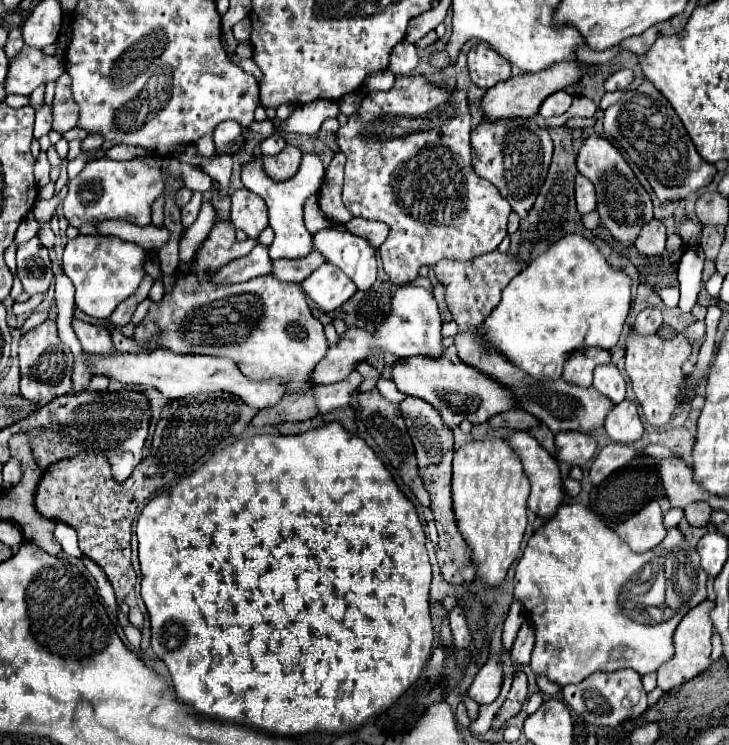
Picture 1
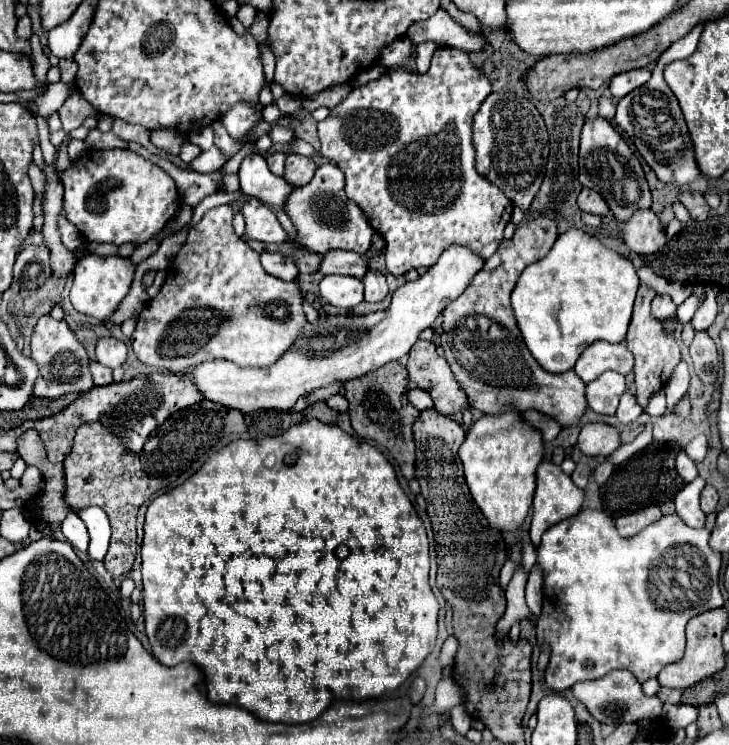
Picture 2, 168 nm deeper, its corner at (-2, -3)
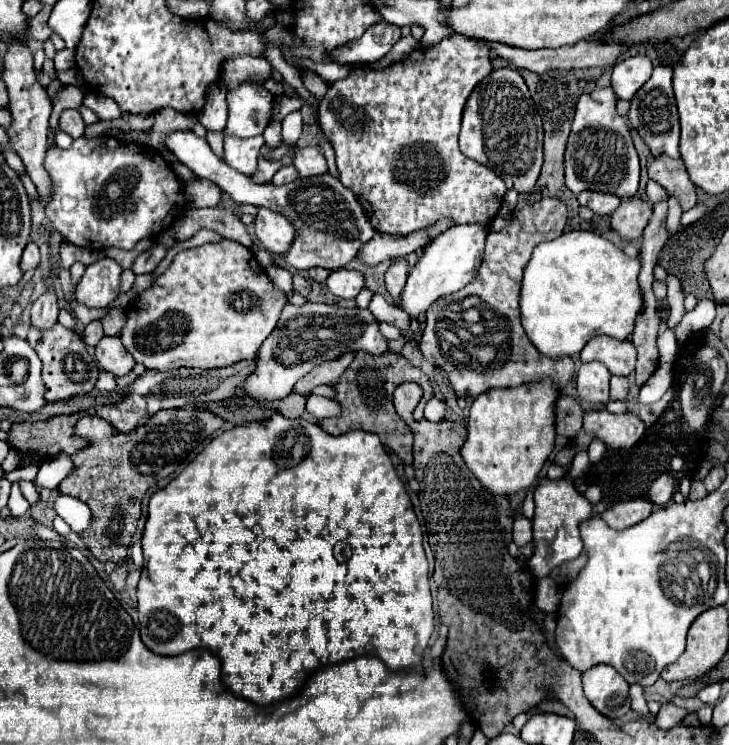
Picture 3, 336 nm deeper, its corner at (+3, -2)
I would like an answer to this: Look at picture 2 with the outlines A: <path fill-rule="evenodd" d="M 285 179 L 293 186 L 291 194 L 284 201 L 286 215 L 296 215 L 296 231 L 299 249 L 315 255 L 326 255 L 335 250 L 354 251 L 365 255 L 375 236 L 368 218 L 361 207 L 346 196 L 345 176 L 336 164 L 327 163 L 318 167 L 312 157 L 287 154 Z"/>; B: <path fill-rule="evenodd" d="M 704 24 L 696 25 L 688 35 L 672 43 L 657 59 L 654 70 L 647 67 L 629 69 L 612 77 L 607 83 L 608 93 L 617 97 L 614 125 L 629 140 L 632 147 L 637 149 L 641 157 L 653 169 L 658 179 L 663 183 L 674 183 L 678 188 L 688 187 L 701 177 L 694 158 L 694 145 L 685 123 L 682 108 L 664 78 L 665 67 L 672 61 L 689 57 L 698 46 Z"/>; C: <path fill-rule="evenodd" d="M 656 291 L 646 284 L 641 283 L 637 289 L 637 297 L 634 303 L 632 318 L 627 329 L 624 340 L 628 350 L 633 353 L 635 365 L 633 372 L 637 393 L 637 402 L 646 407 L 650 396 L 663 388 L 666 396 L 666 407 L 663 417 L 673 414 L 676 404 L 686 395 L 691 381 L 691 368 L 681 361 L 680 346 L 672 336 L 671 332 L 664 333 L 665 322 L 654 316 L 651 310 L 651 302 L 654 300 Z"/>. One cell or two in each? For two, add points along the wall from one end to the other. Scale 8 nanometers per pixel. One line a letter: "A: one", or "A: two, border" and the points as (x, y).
A: two, border (318, 167), (306, 184), (293, 187)
B: two, border (651, 72), (650, 77), (645, 82), (619, 99)
C: two, border (680, 359), (662, 385), (663, 387)

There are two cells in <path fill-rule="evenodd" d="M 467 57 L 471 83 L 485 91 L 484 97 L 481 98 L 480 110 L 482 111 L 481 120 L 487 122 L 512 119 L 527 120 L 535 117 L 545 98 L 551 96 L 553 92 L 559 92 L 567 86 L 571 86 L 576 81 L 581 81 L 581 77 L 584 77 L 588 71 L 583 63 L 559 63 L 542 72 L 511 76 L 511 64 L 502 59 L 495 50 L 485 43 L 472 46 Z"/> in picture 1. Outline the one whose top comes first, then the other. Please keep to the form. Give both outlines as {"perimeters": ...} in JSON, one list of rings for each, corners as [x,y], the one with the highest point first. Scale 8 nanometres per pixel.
{"perimeters":[[[[485,43],[472,46],[467,57],[471,83],[484,91],[511,78],[511,64]]],[[[559,63],[546,68],[545,71],[534,74],[524,73],[523,75],[511,76],[505,82],[495,84],[492,88],[486,89],[484,97],[481,98],[480,110],[482,121],[495,122],[512,119],[527,120],[535,117],[543,100],[552,95],[553,92],[571,86],[587,73],[585,64]]]]}

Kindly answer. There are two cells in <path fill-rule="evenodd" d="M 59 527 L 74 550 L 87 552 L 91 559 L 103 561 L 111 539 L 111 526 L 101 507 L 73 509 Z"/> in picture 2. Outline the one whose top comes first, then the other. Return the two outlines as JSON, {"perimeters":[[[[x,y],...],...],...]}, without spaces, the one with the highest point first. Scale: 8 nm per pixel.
{"perimeters":[[[[98,506],[73,509],[72,512],[86,525],[89,536],[87,555],[93,560],[103,561],[111,539],[108,515]]],[[[73,512],[66,515],[59,527],[62,528],[64,537],[71,543],[74,550],[82,553],[87,552],[89,546],[88,531],[78,515]]]]}

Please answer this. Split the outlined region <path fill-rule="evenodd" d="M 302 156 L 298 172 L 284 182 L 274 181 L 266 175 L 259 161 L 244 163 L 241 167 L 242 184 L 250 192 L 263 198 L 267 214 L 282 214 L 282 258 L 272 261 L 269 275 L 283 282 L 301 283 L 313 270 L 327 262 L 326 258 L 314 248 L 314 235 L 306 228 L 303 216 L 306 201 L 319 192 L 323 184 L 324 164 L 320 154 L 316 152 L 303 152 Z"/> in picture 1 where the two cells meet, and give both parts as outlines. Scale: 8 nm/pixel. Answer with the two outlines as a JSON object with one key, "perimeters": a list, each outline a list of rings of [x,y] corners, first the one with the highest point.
{"perimeters":[[[[303,152],[298,172],[284,182],[272,180],[263,172],[259,161],[254,163],[244,163],[241,167],[242,184],[250,192],[263,198],[267,206],[267,214],[282,214],[282,258],[297,260],[306,258],[315,248],[313,243],[314,235],[306,228],[303,216],[304,205],[310,196],[320,191],[325,175],[324,164],[320,159],[320,154],[316,152]]],[[[315,249],[306,258],[297,258],[297,260],[280,258],[279,260],[273,260],[269,275],[283,282],[301,283],[313,270],[316,270],[326,262],[326,258]]]]}

